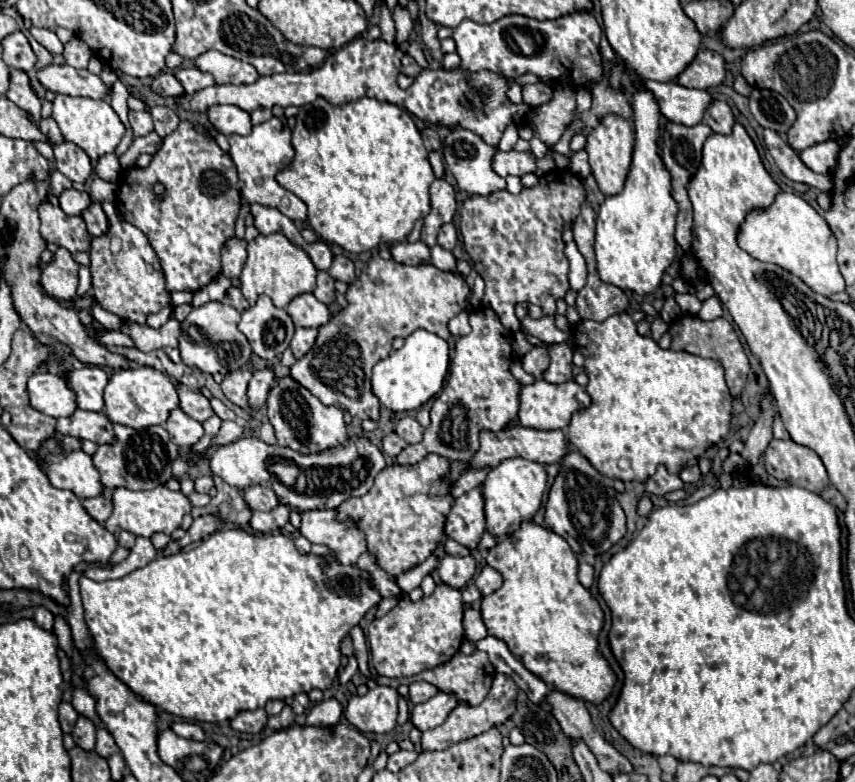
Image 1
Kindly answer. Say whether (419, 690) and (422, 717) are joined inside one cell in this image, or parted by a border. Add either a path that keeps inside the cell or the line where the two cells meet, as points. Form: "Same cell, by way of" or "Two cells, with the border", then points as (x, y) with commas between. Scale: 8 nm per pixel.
Two cells, with the border (415, 705), (427, 702), (428, 700), (430, 700), (430, 698), (433, 698), (439, 691)

